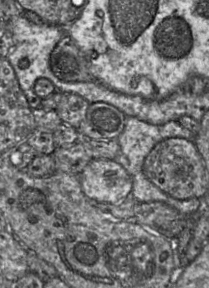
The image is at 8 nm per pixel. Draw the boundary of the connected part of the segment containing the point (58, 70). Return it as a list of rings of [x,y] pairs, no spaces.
[[[67,34],[52,51],[50,66],[53,73],[65,82],[96,81],[85,56]]]

